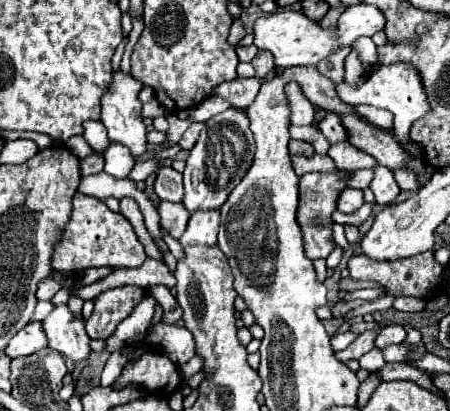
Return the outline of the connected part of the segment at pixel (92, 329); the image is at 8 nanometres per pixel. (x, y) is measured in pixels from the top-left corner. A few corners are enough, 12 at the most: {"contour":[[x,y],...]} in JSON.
{"contour":[[119,286],[93,298],[91,338],[107,340],[145,290]]}

